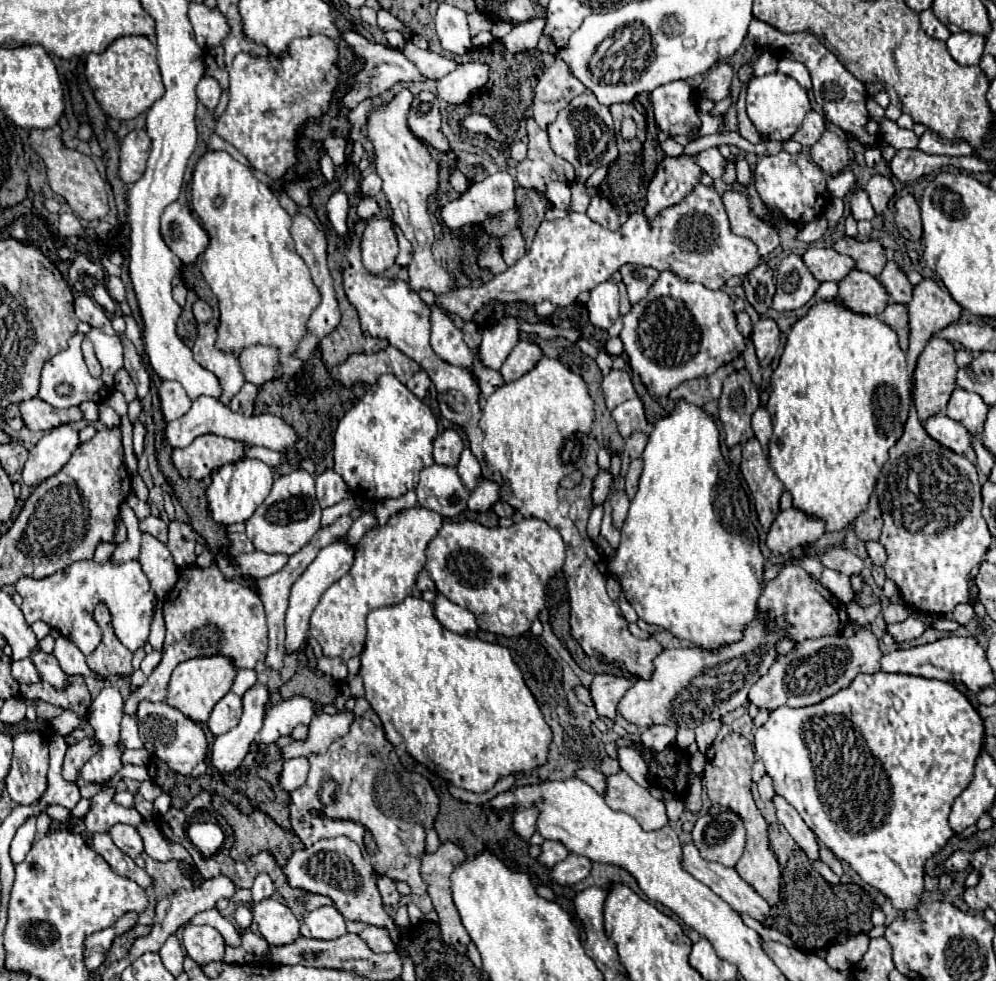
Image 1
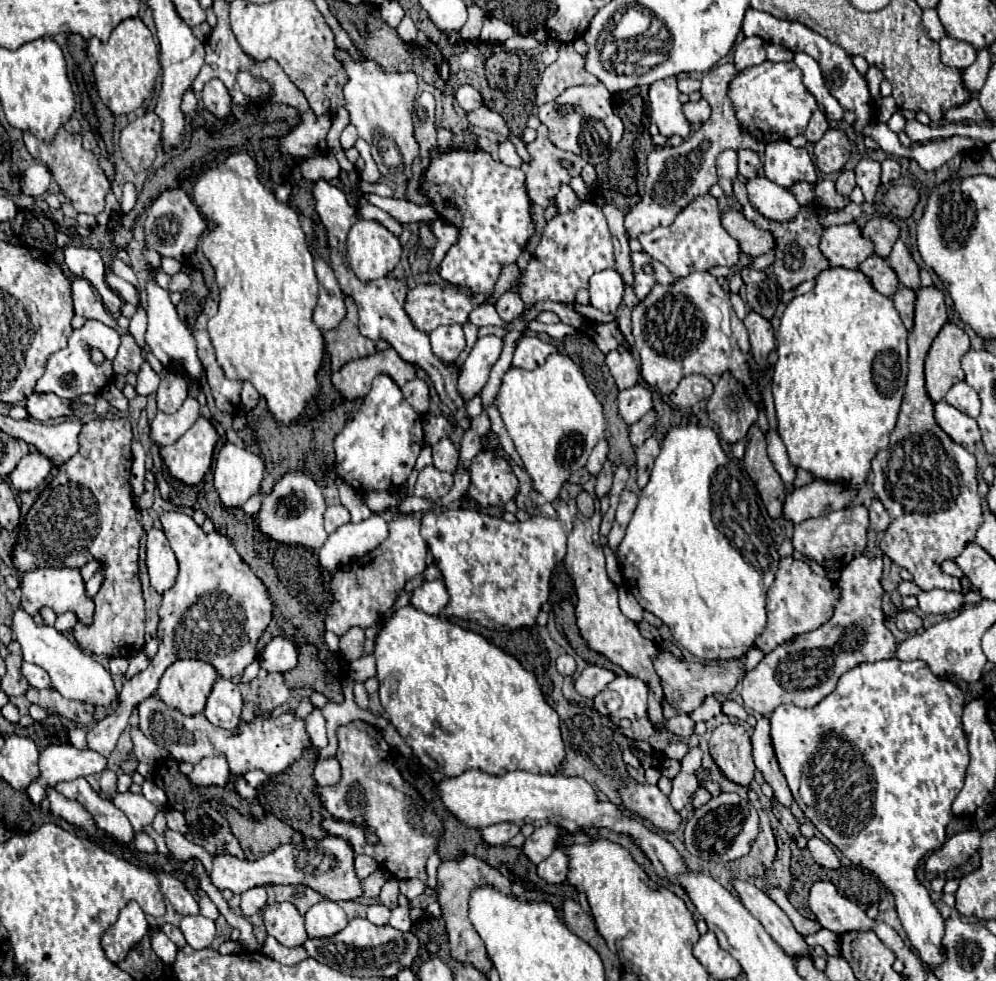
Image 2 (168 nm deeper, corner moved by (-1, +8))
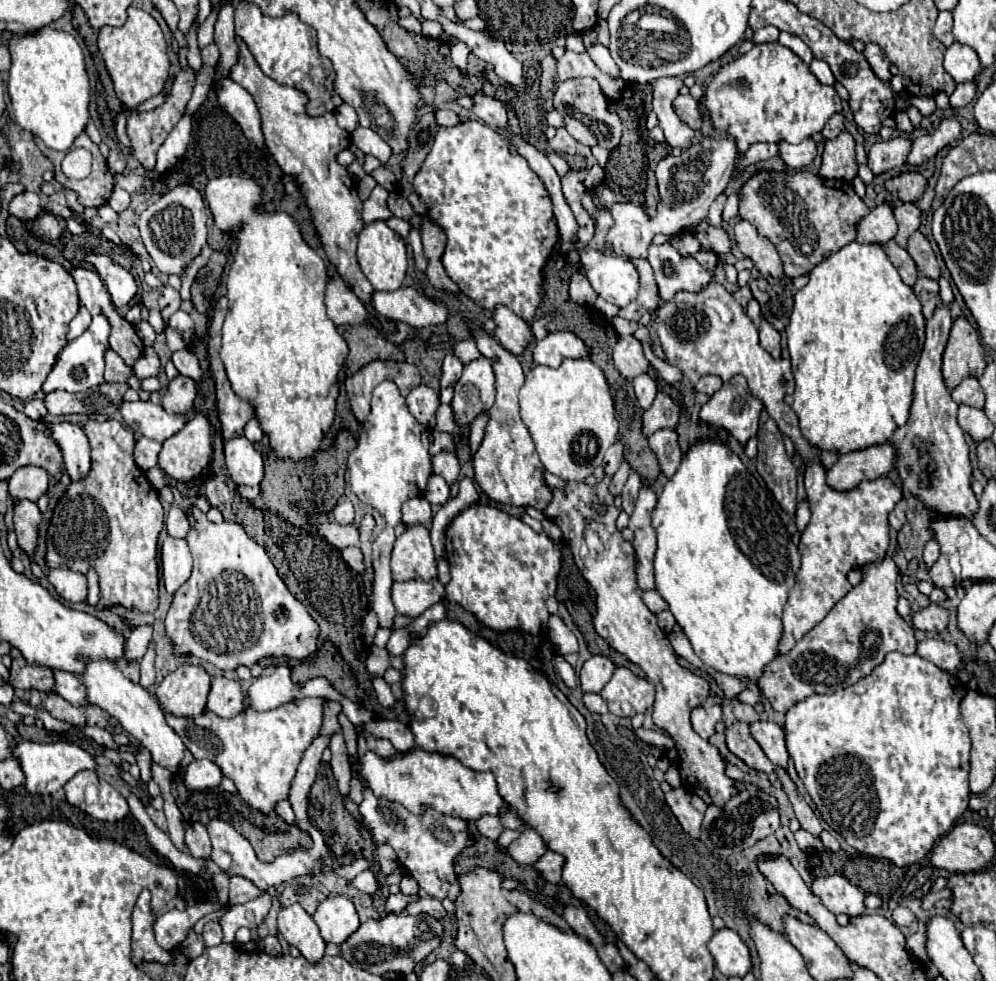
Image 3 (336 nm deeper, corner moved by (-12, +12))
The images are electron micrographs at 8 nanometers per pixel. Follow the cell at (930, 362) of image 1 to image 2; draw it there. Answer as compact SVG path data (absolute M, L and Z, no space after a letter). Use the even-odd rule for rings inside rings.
M946 323L926 357L926 389L934 403L942 401L954 383L964 381L960 361L968 351L970 339L966 331L954 323Z

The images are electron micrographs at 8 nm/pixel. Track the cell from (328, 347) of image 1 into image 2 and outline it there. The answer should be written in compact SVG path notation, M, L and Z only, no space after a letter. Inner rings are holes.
M346 297L346 307L348 307L348 315L344 317L344 321L336 329L324 333L326 349L332 357L332 371L338 371L344 363L374 355L374 353L390 347L384 341L370 341L368 337L360 335L358 311L356 311L352 297Z

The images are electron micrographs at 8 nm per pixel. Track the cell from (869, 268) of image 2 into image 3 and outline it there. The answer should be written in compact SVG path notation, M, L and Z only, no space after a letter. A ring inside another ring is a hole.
M895 241L885 243L885 245L883 245L883 251L887 253L887 257L889 257L889 261L893 263L893 267L899 271L901 281L903 281L905 285L913 287L919 273L917 273L917 267L915 267L913 259L909 257L909 253L907 253L905 249L901 249Z

